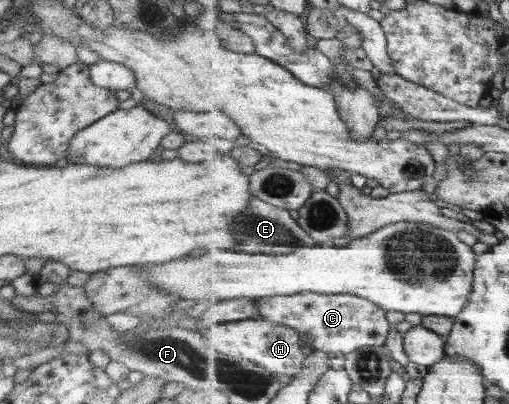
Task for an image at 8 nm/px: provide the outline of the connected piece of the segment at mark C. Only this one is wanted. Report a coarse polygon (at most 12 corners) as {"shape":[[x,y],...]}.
{"shape":[[351,294],[259,299],[260,318],[345,356],[383,346],[386,310]]}

